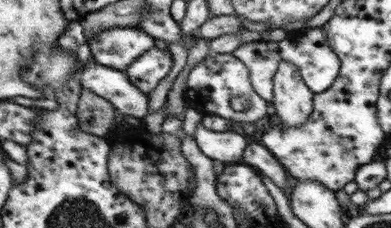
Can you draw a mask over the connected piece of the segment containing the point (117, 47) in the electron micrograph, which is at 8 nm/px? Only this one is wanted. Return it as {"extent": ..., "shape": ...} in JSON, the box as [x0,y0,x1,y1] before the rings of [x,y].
{"extent":[88,28,155,71],"shape":[[[138,28],[101,30],[88,44],[93,60],[120,71],[126,70],[144,52],[155,47],[155,38]]]}

